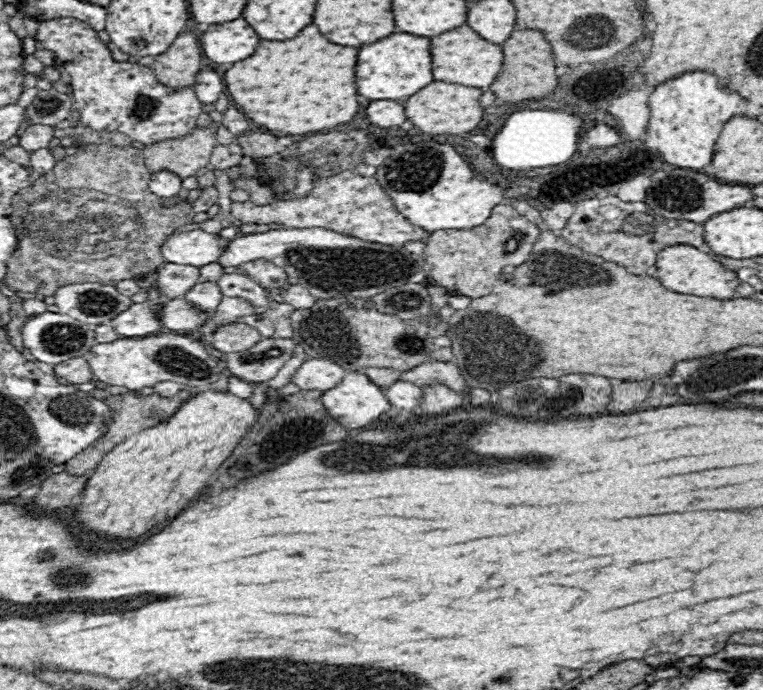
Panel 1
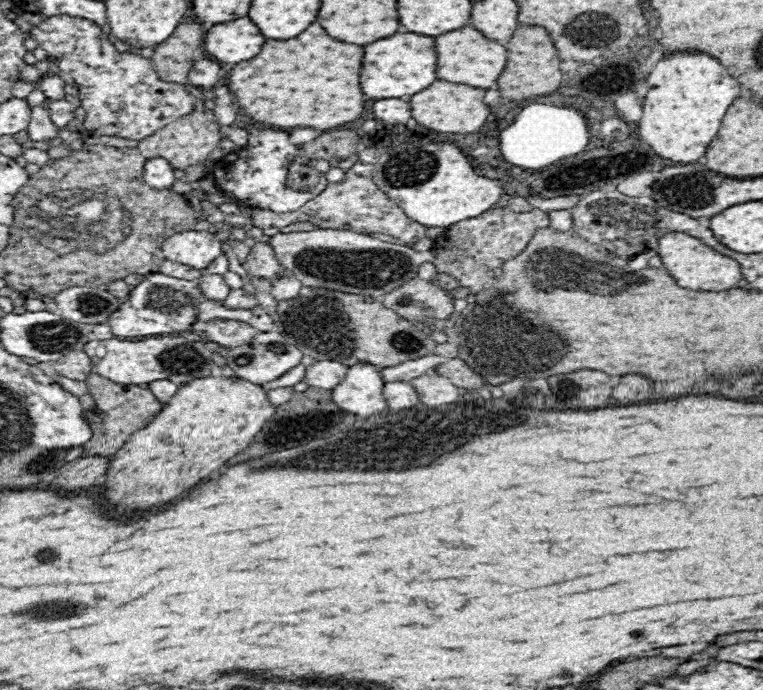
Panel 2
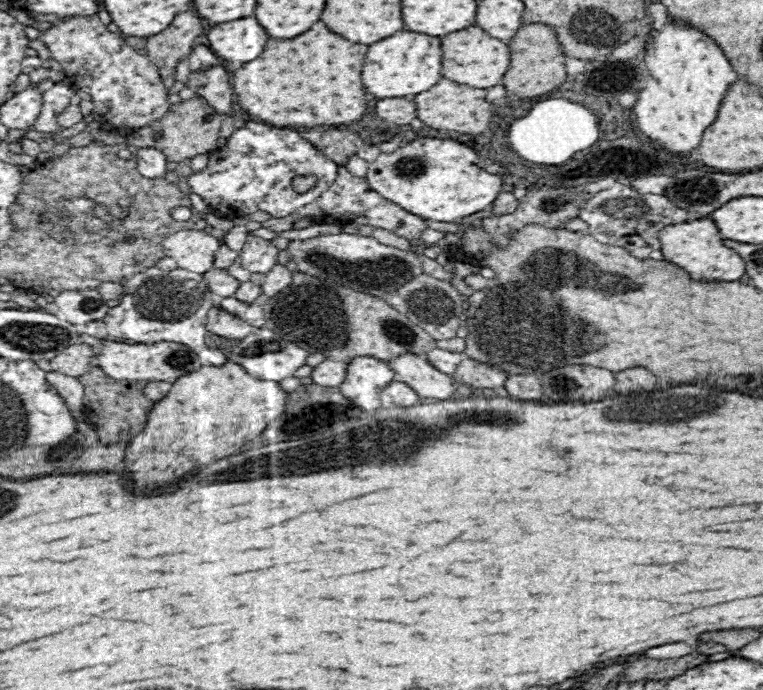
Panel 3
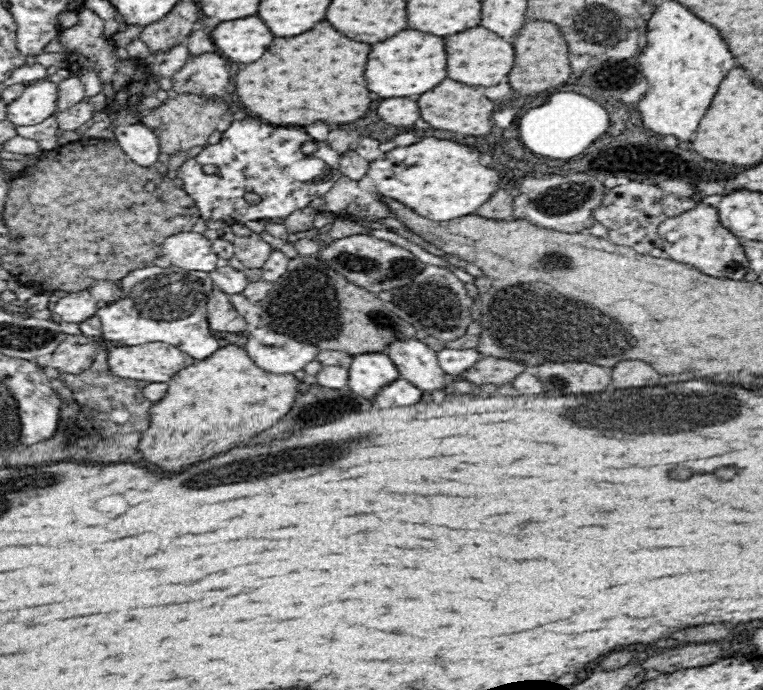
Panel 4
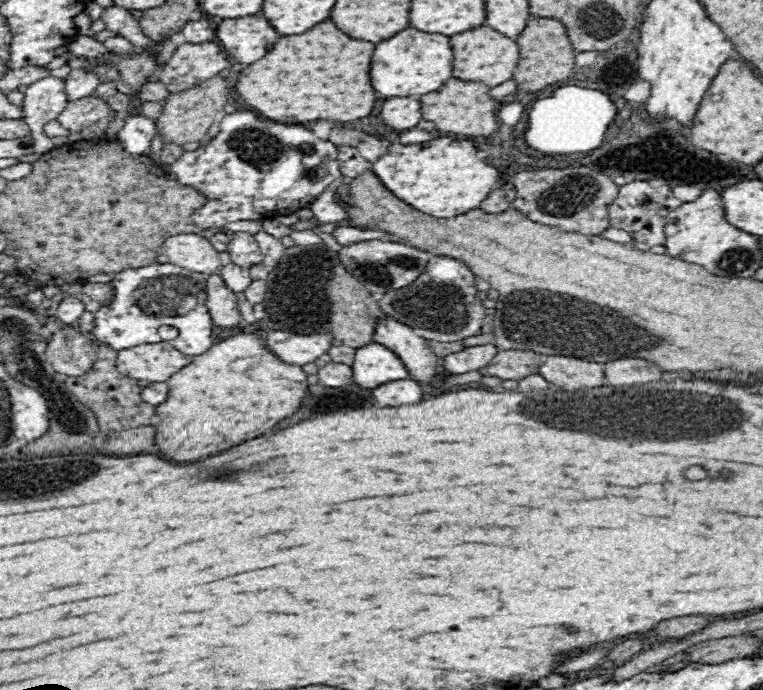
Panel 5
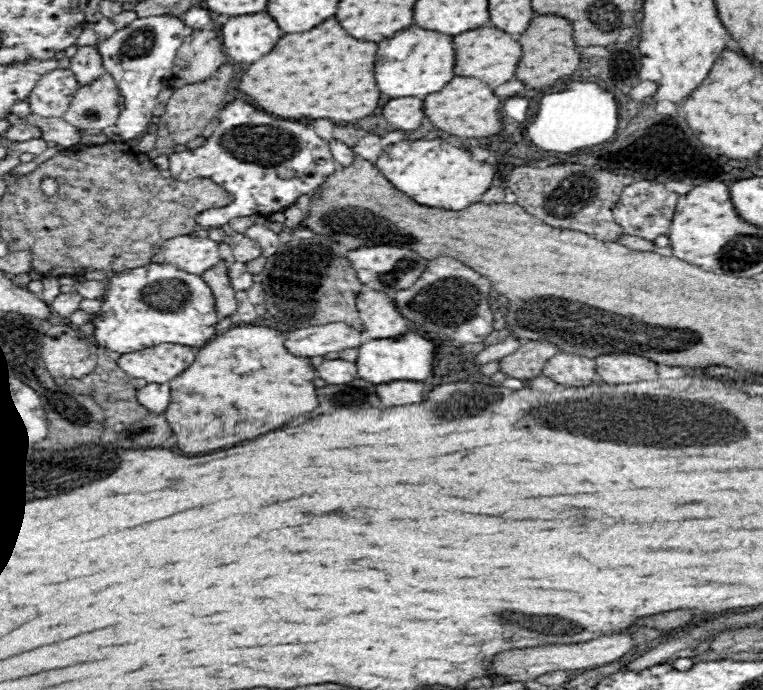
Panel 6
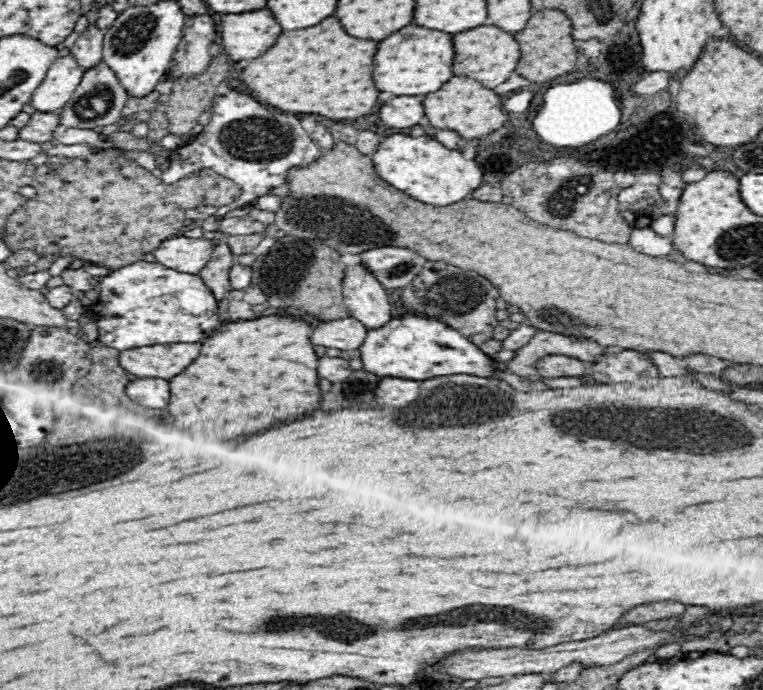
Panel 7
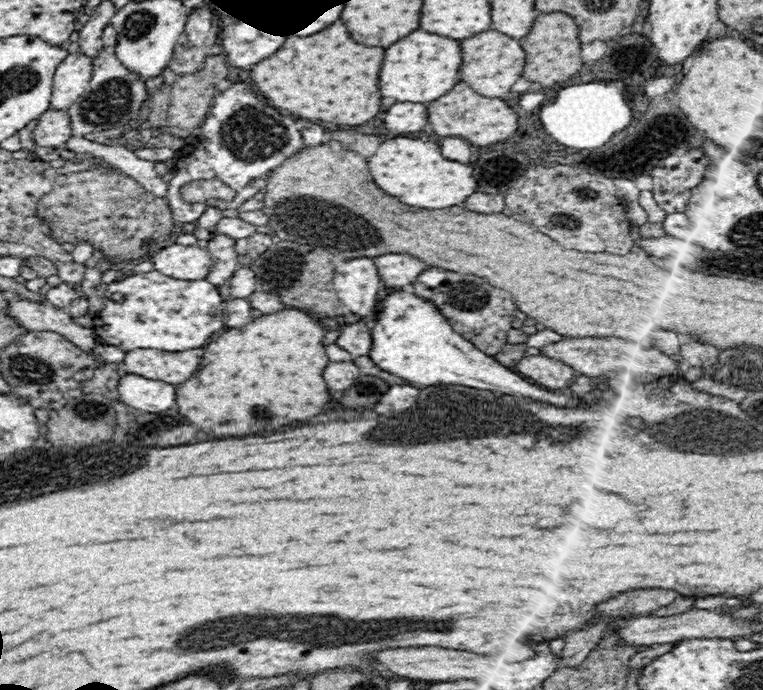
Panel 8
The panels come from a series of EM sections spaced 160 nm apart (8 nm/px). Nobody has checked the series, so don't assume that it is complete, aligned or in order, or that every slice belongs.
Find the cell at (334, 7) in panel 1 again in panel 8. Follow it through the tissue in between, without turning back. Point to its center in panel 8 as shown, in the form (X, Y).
(378, 12)

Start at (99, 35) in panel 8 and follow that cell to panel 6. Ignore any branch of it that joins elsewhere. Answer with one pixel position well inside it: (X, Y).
(88, 64)

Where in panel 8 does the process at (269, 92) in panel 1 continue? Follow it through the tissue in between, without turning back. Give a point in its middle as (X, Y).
(327, 78)

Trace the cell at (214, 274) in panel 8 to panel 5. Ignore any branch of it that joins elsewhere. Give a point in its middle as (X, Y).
(221, 301)

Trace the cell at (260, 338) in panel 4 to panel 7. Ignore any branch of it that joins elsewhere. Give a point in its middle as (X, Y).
(346, 333)

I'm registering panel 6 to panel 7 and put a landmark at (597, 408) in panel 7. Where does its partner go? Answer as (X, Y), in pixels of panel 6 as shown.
(602, 409)

